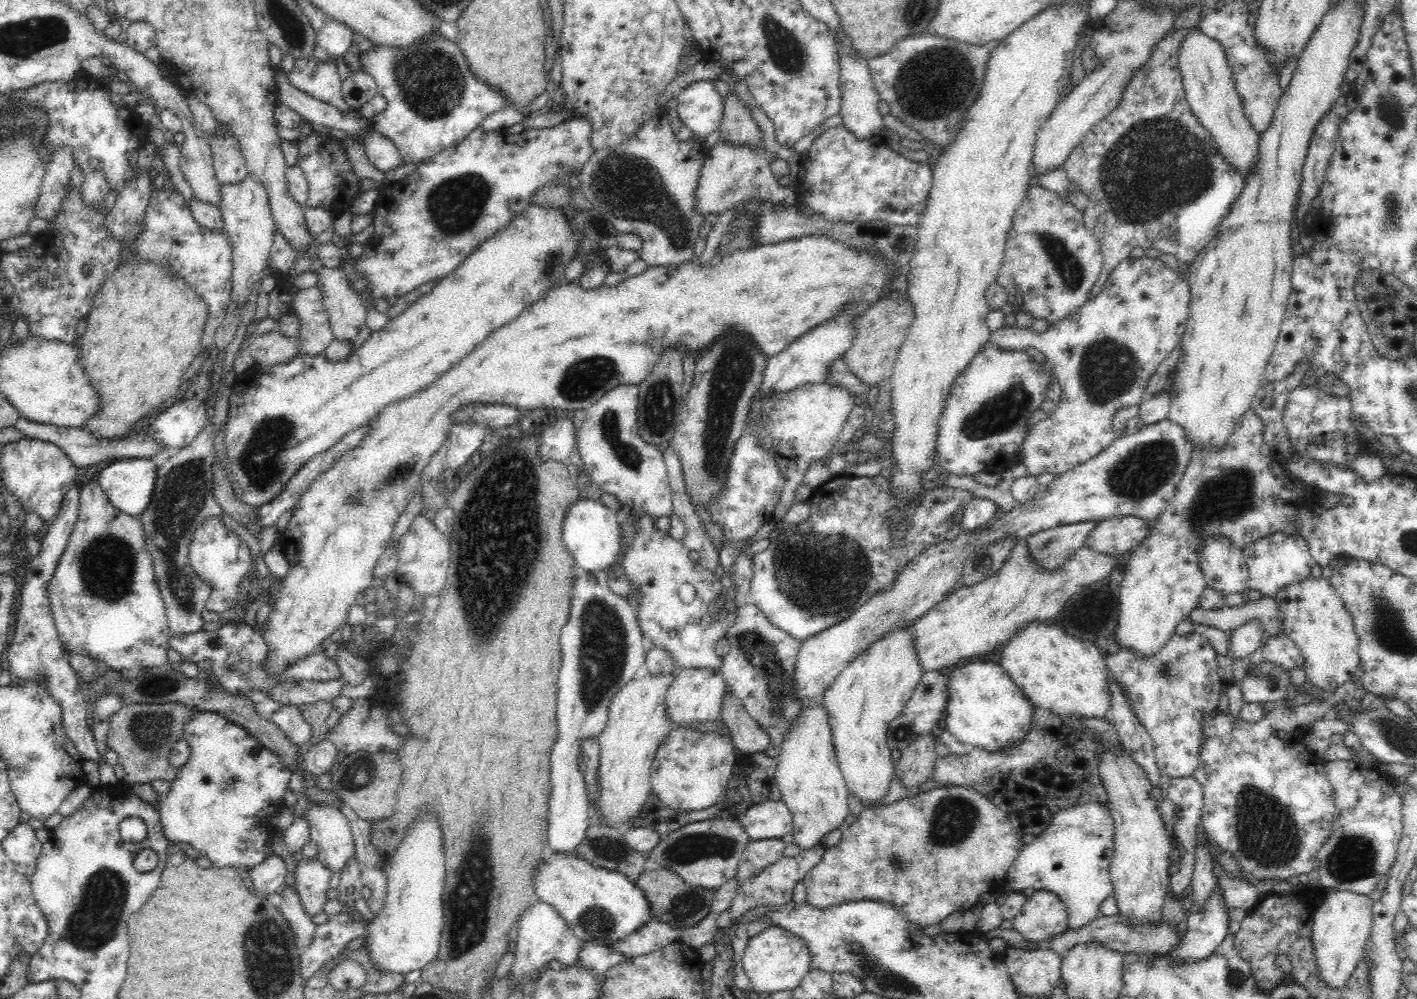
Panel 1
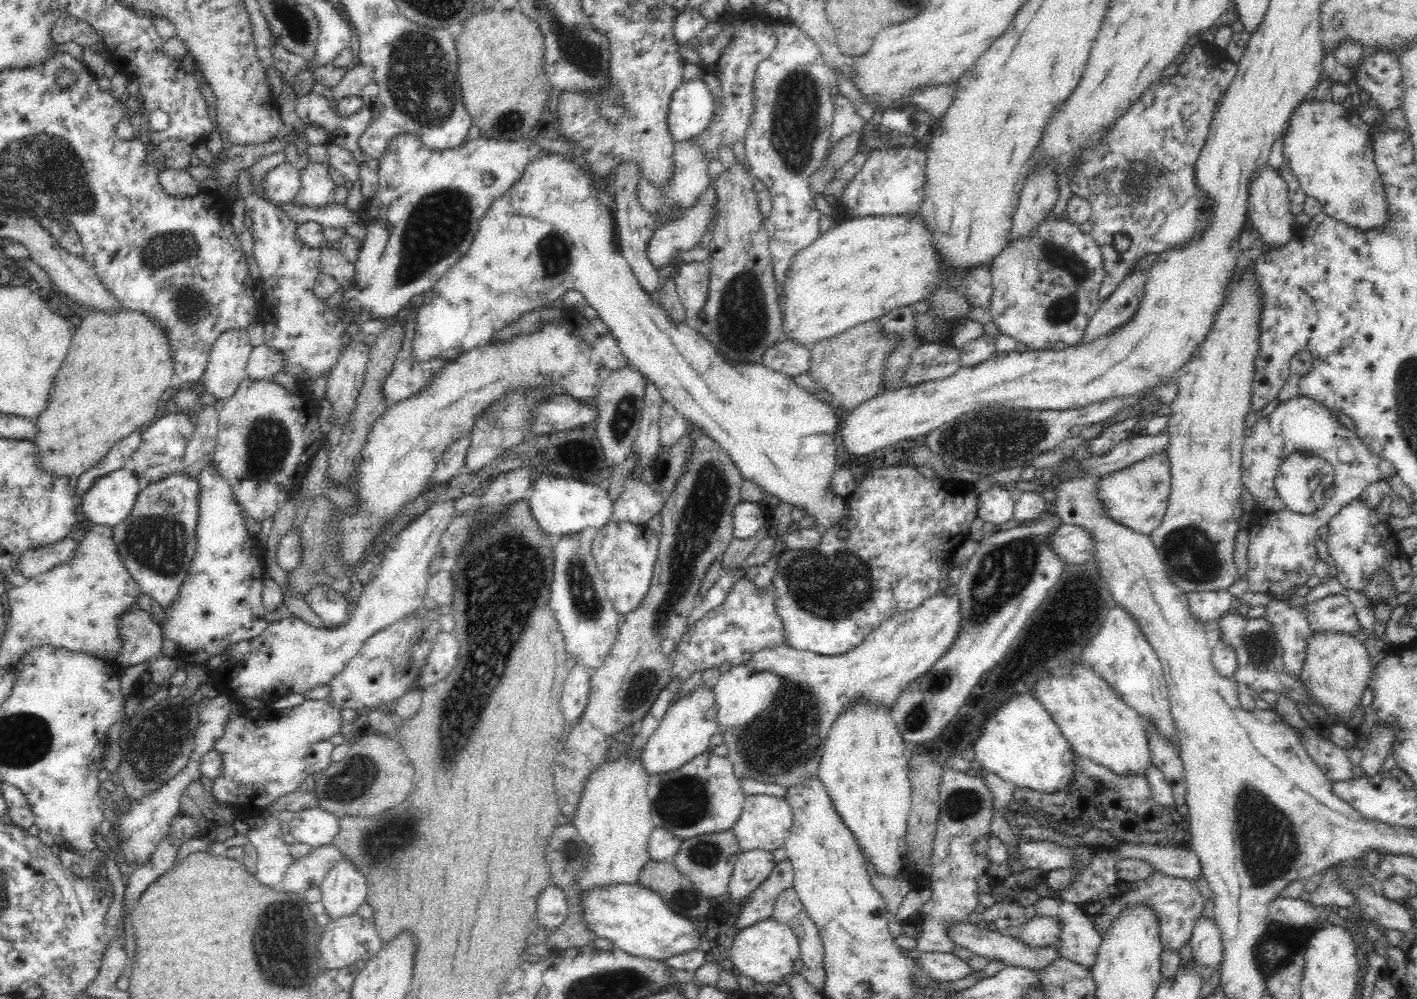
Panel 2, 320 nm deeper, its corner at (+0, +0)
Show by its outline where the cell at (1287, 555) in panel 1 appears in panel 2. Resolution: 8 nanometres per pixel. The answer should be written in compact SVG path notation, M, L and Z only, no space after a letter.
M1298 395L1297 397L1291 398L1286 402L1281 402L1275 408L1275 410L1267 417L1259 416L1258 420L1251 427L1251 435L1245 437L1243 440L1242 449L1242 475L1241 481L1243 482L1244 489L1252 496L1256 505L1260 506L1261 512L1258 512L1258 520L1260 522L1254 522L1248 530L1250 534L1250 550L1248 550L1248 584L1249 590L1252 592L1263 592L1267 594L1271 600L1276 596L1288 596L1290 592L1294 592L1298 586L1304 585L1305 582L1315 573L1315 564L1319 558L1316 554L1316 535L1318 530L1322 526L1326 525L1327 522L1343 507L1346 506L1350 501L1356 500L1362 496L1366 490L1368 484L1372 482L1378 482L1382 479L1382 473L1378 469L1378 463L1380 462L1379 456L1374 455L1370 452L1370 449L1362 443L1358 435L1353 430L1346 429L1338 423L1338 420L1332 415L1331 409L1324 405L1312 400L1311 398Z

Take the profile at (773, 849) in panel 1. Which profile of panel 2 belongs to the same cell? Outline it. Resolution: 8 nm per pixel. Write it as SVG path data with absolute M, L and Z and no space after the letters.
M754 849L743 851L737 857L728 885L728 894L732 902L740 902L768 878L777 862L771 852Z

